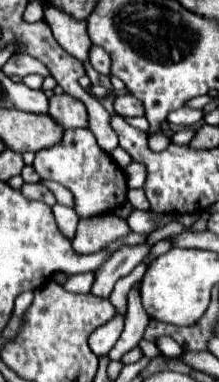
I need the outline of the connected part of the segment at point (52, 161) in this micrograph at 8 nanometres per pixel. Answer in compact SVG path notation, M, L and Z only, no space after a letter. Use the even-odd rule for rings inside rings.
M67 129L63 137L53 147L41 149L35 153L35 171L41 179L51 179L61 183L73 193L75 213L79 219L91 219L105 213L115 213L127 203L127 177L121 167L107 155L95 141L95 135L89 129Z

